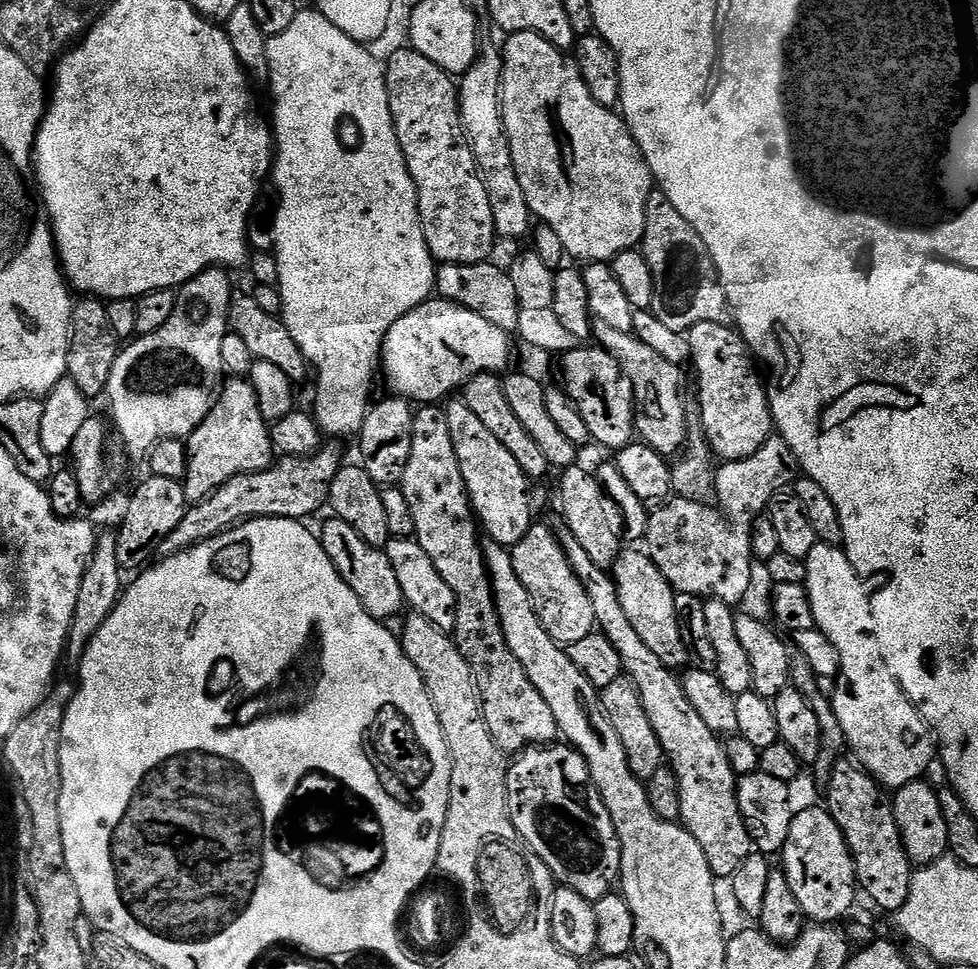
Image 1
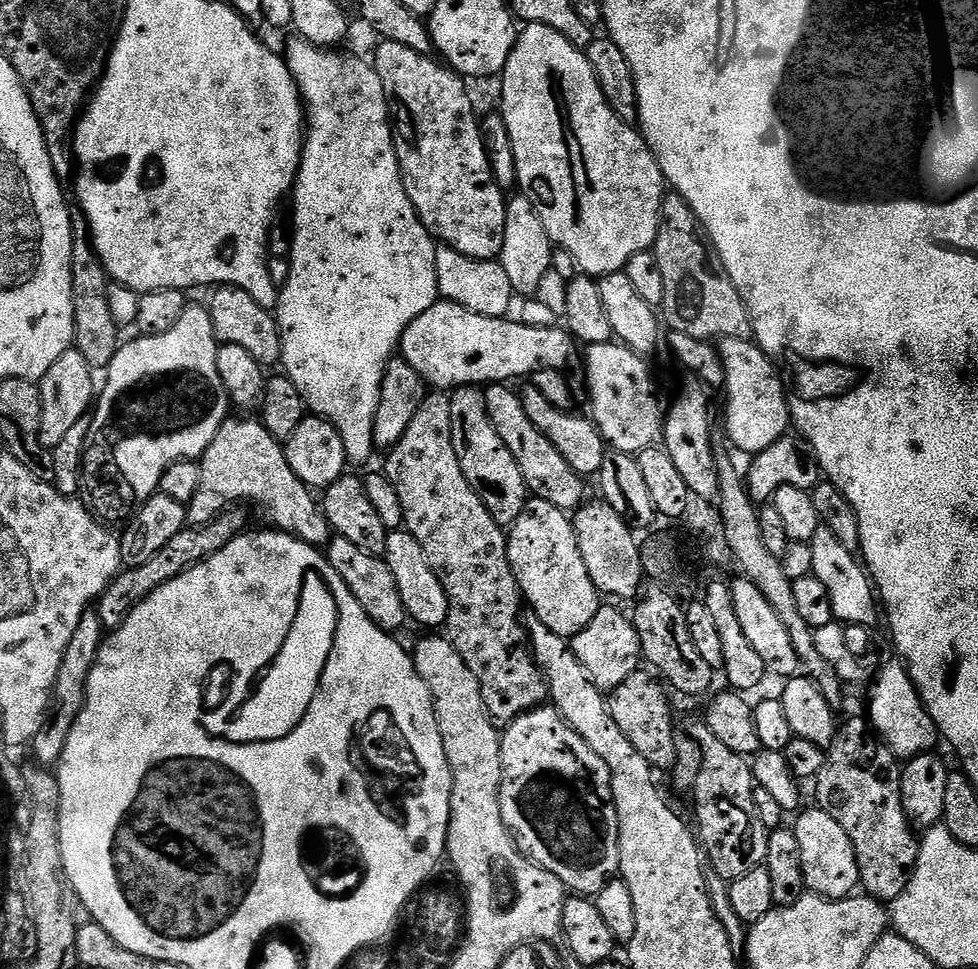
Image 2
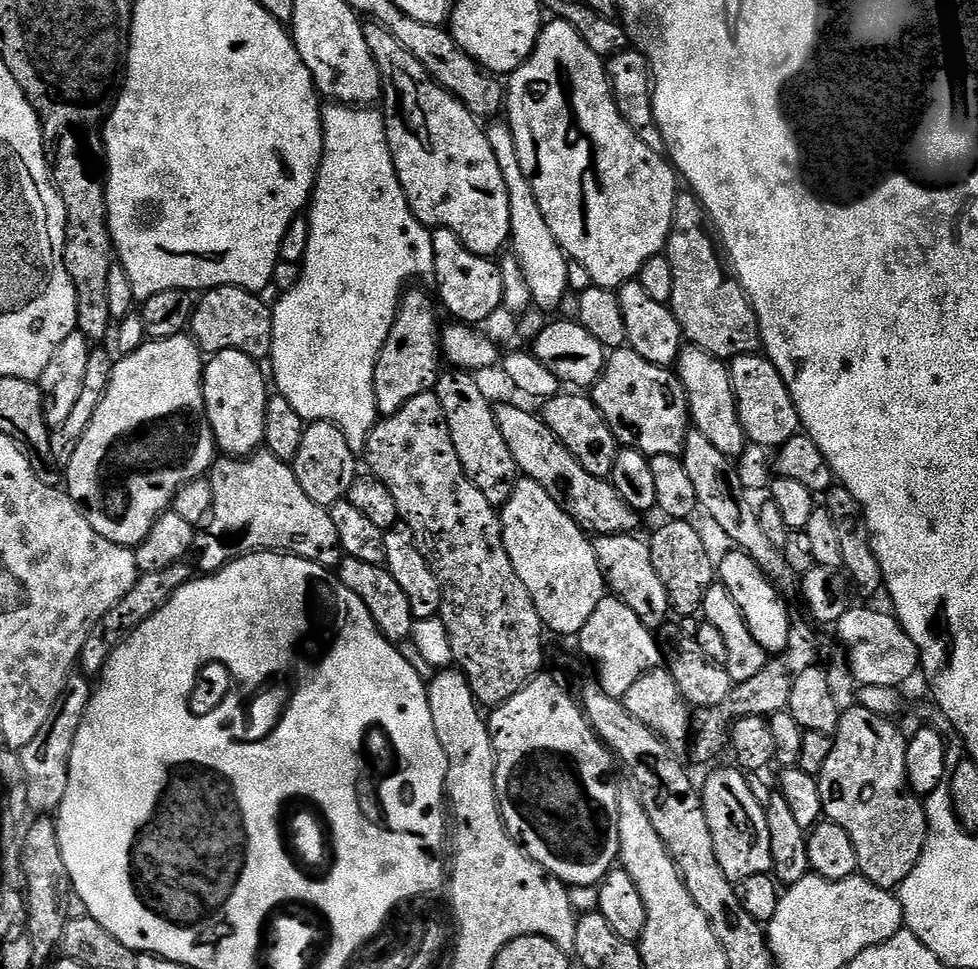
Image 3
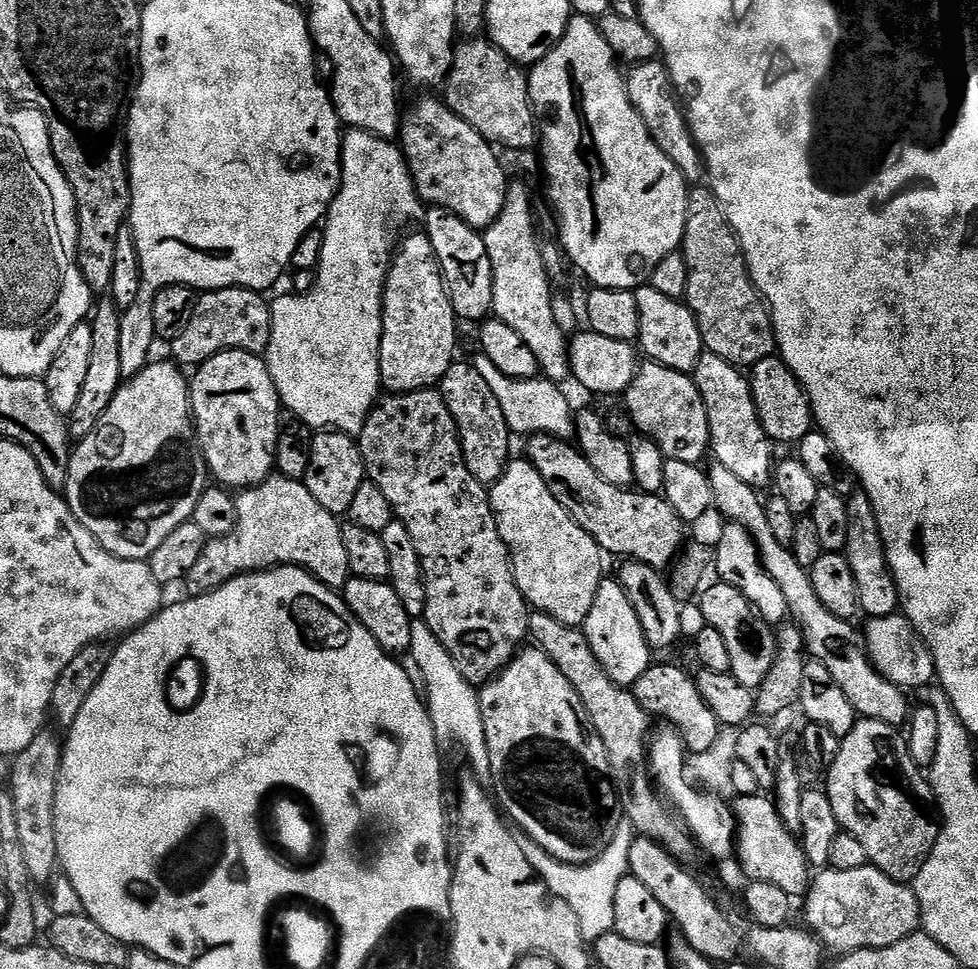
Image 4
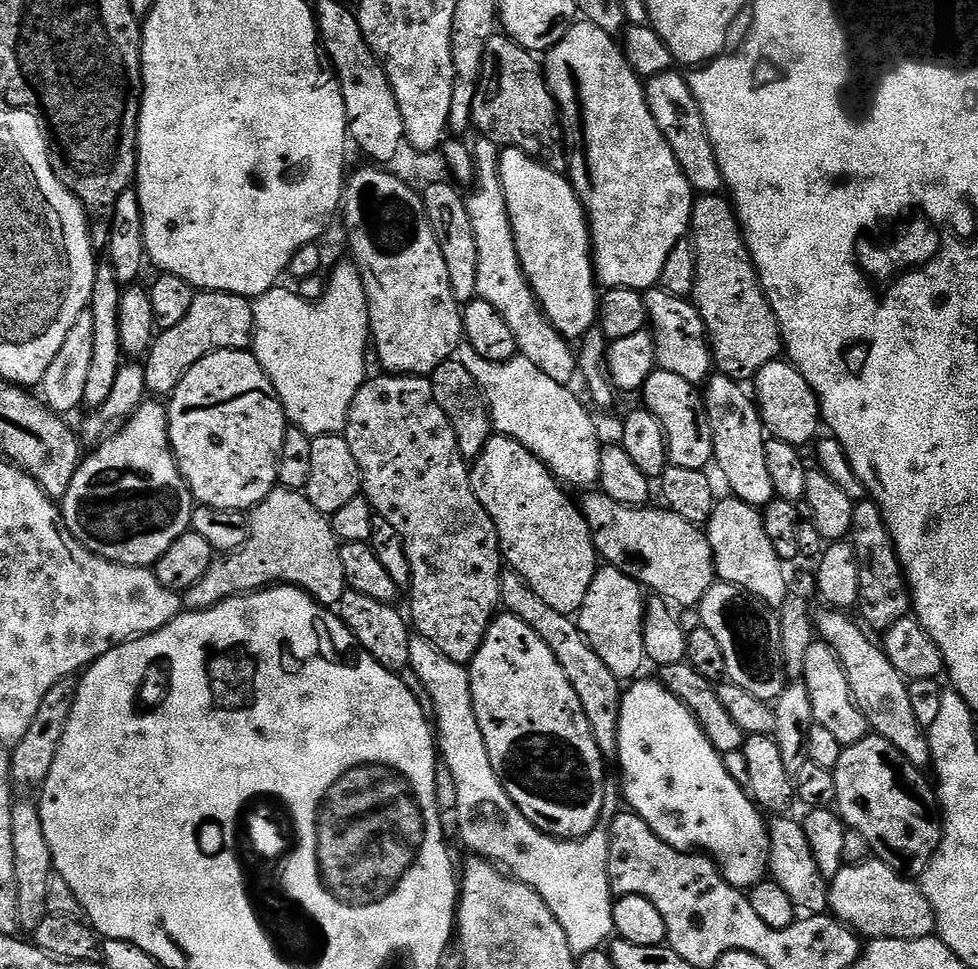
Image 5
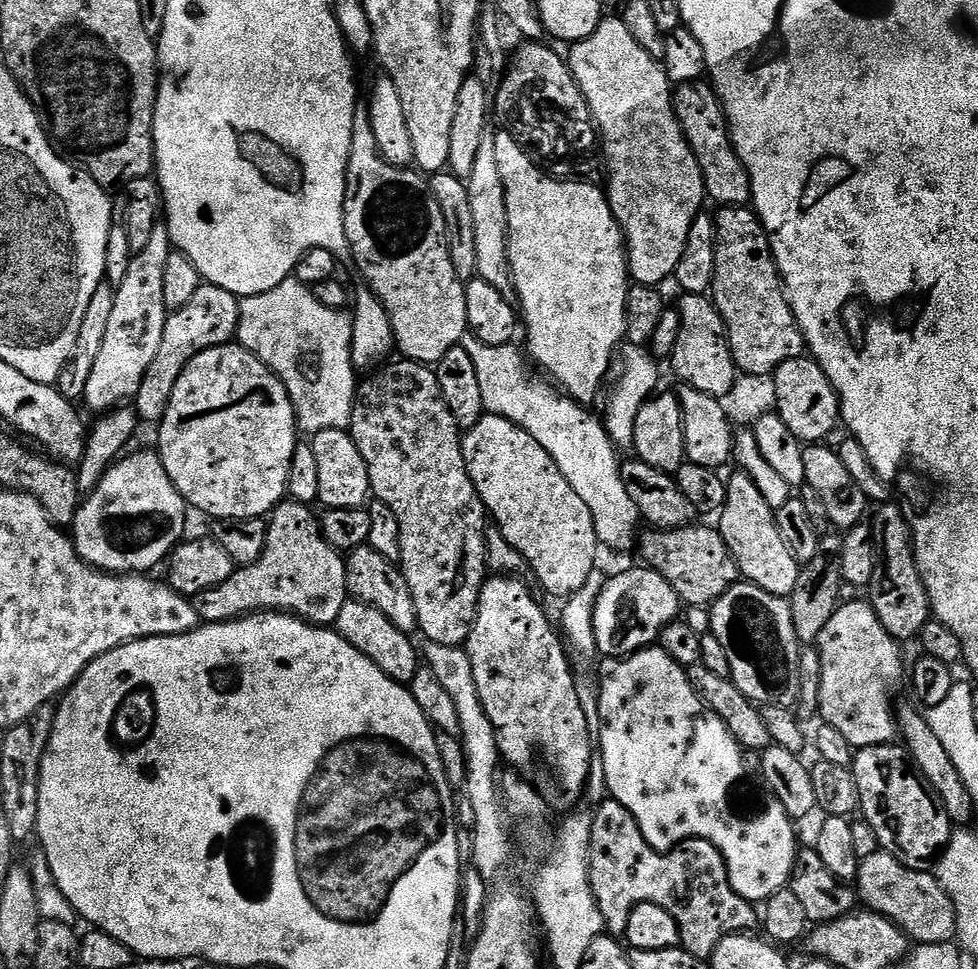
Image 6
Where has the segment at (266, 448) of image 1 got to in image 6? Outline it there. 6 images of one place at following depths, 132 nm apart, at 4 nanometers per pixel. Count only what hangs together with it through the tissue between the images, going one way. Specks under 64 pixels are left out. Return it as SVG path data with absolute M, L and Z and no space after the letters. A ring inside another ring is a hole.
M277 504L267 521L268 533L263 554L253 564L237 567L236 572L226 578L226 582L191 597L200 621L205 624L225 624L227 620L239 620L241 616L250 616L253 612L287 612L317 626L335 625L338 614L342 614L342 606L350 598L346 582L346 560L328 545L320 531L320 520L312 511L307 504Z

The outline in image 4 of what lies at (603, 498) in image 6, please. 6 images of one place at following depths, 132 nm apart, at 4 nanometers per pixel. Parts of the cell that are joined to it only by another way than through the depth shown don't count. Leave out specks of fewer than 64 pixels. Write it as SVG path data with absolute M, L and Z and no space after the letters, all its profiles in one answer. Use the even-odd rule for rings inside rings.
M483 354L477 355L474 366L482 378L486 378L486 386L494 390L494 398L498 398L498 406L502 406L502 414L506 418L509 429L513 433L539 434L541 436L558 436L568 438L574 432L574 408L568 405L568 400L559 392L557 385L551 380L537 378L534 380L515 380L506 378L490 358Z

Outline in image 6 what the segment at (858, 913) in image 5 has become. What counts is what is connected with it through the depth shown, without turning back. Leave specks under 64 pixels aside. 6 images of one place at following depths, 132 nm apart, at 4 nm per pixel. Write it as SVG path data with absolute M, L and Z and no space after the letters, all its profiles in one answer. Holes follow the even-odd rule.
M881 850L870 854L870 858L859 861L859 871L854 879L854 884L858 889L858 896L862 904L864 900L863 907L890 918L908 935L909 941L915 942L917 945L953 943L956 940L956 911L952 900L931 871L920 871L924 870L917 870L915 867L903 864L900 860L895 860L889 852Z

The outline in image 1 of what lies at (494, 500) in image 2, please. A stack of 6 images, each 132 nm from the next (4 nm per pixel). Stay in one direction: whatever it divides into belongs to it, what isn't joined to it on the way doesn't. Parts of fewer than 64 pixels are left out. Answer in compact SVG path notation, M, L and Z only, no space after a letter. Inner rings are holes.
M453 399L447 405L446 422L450 422L450 438L454 442L454 454L458 454L458 466L466 482L468 497L472 499L472 511L487 539L489 536L493 545L510 550L526 538L534 523L528 475L510 455L510 450L490 434L490 429L473 414L463 399Z

